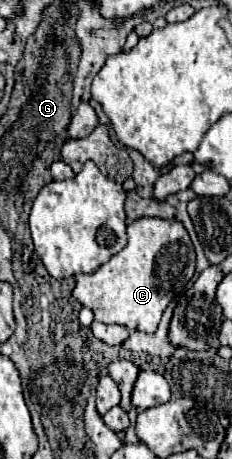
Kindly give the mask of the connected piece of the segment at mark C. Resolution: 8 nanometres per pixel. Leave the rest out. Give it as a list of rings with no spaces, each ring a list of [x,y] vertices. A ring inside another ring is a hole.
[[[142,218],[126,228],[128,244],[114,254],[94,274],[80,274],[72,296],[94,312],[102,324],[120,324],[140,332],[154,332],[164,308],[176,296],[176,288],[186,286],[196,268],[192,240],[180,222]]]

